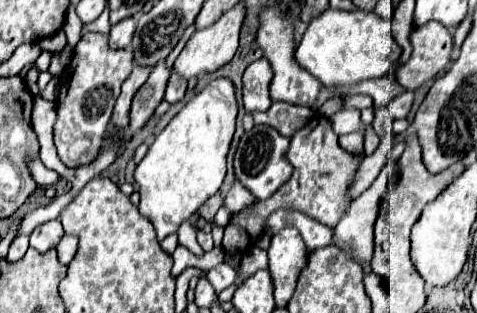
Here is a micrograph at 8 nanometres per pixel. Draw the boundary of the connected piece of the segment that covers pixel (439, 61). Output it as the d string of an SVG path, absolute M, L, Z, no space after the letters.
M425 23L425 27L417 27L411 31L411 45L413 45L413 51L411 51L409 61L403 63L393 73L393 77L403 89L415 91L421 83L435 79L447 67L449 53L453 49L453 33L447 27L441 27L441 23Z

